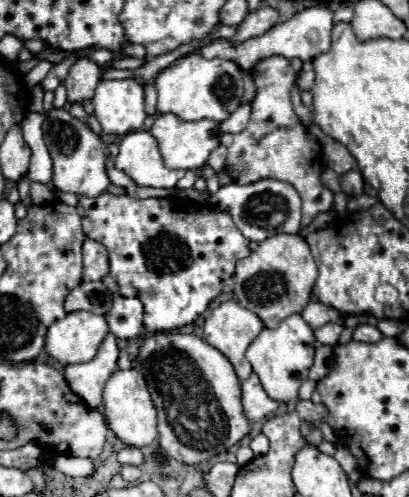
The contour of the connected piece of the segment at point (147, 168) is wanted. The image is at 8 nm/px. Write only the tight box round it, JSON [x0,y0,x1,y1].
[114,131,184,189]

